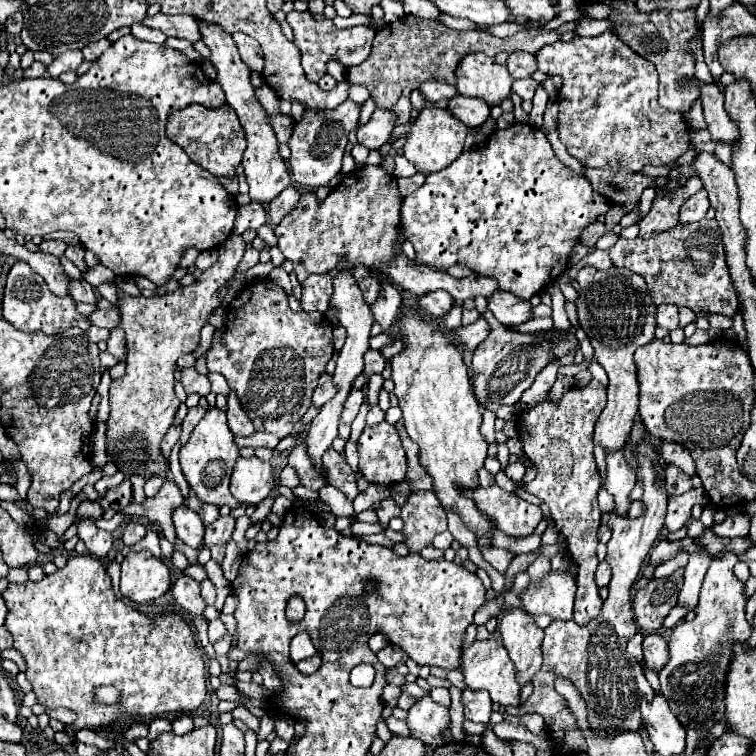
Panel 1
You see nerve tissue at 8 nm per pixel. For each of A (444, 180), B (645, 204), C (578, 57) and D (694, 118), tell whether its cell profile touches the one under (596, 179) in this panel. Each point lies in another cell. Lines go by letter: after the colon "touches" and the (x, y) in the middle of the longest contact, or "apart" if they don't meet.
A: touches (596, 190)
B: touches (643, 190)
C: touches (612, 170)
D: apart

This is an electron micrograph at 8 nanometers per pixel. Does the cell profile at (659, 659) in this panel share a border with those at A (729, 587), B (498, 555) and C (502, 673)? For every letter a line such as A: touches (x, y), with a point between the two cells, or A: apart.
A: touches (668, 653)
B: apart
C: apart

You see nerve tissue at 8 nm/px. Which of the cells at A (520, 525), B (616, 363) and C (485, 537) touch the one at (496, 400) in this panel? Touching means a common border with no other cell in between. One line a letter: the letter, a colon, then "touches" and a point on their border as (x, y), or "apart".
A: apart
B: apart
C: touches (474, 393)

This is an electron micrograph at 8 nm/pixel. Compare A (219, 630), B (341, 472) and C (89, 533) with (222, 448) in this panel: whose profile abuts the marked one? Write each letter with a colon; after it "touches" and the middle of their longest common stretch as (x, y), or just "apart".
A: apart
B: apart
C: apart

